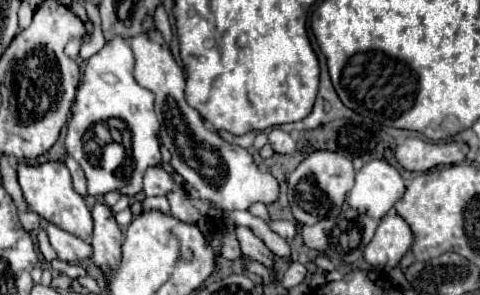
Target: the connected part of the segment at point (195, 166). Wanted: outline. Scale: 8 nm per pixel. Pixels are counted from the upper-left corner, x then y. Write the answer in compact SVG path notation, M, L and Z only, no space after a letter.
M158 29L130 39L136 57L136 81L156 95L156 113L160 121L160 135L164 147L172 153L170 165L186 181L184 189L192 199L208 199L220 209L248 209L248 205L278 199L278 181L258 169L250 153L238 145L226 143L216 131L208 129L200 113L184 99L184 73L174 61L168 43Z

